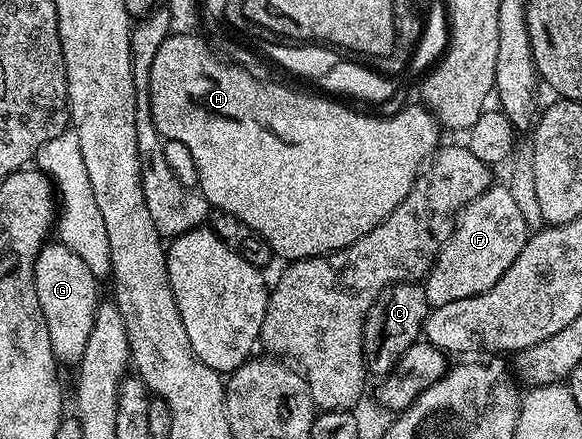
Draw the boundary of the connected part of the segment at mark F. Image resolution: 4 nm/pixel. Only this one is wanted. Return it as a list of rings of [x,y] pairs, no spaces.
[[[491,184],[489,189],[463,207],[455,220],[450,238],[439,249],[434,266],[424,278],[428,303],[432,307],[443,305],[491,289],[500,275],[512,267],[527,236],[524,215],[520,215],[520,210],[516,208],[509,188],[505,184]]]

